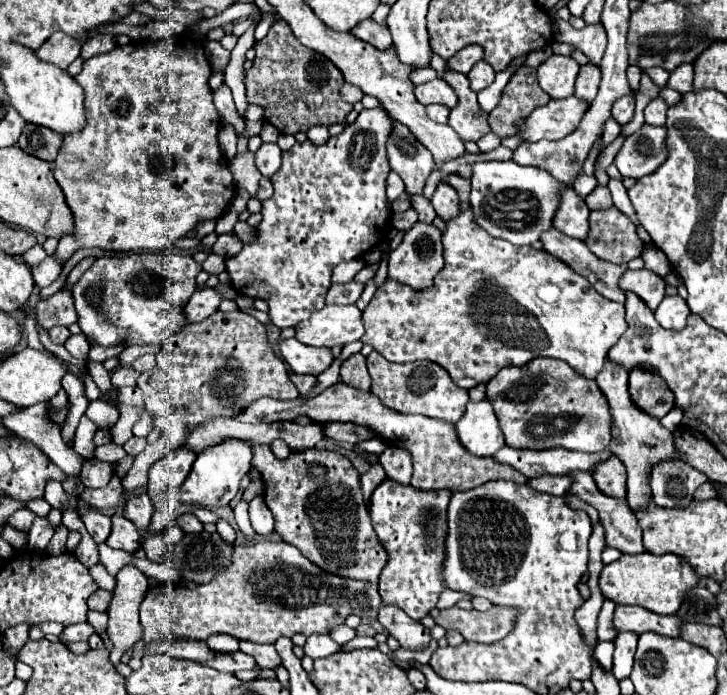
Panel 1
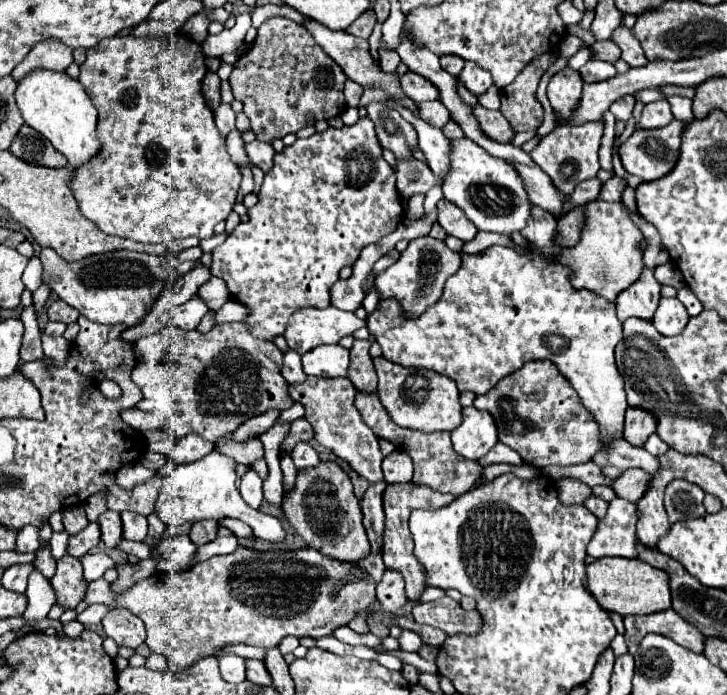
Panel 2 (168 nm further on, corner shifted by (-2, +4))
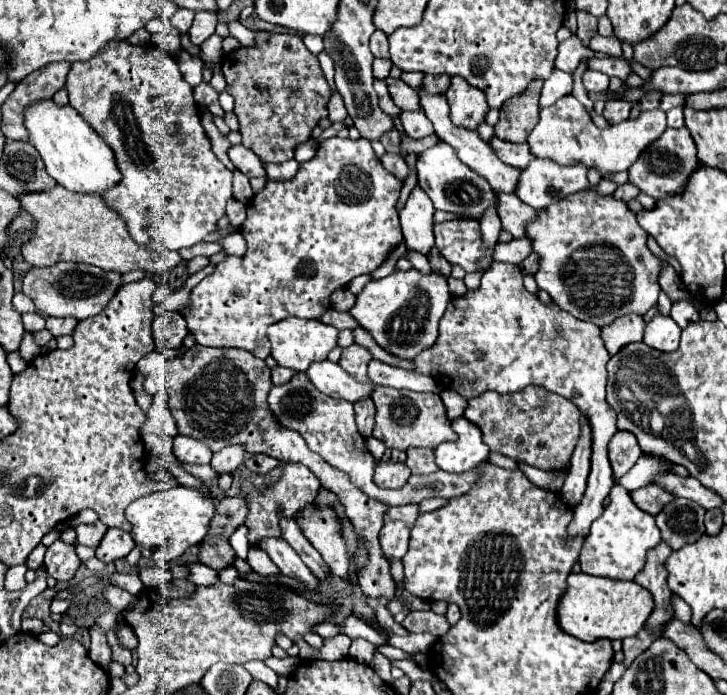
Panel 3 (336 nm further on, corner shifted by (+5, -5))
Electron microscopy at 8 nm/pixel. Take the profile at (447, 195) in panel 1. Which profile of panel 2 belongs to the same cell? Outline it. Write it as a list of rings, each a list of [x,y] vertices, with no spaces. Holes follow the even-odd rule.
[[[445,197],[437,203],[437,221],[439,225],[449,233],[455,235],[461,241],[471,241],[477,235],[475,225],[471,225],[471,221],[467,221],[463,209],[459,209],[455,203],[447,201]]]

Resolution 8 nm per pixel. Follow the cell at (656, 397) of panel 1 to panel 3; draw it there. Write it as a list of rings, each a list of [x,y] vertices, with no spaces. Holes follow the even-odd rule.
[[[616,432],[608,442],[608,460],[614,472],[614,480],[622,478],[630,470],[630,466],[636,464],[640,454],[642,450],[640,446],[636,446],[636,438],[632,438],[632,434]]]

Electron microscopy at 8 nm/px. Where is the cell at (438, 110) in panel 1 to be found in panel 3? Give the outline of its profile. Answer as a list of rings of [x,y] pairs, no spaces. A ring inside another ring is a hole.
[[[422,110],[402,112],[400,120],[402,120],[402,128],[404,128],[406,136],[410,136],[410,138],[424,138],[424,136],[434,134],[432,122],[426,118],[426,114]]]

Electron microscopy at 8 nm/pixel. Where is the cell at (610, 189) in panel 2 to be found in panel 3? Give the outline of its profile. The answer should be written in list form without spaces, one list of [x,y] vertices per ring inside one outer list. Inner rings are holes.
[[[628,182],[628,184],[622,184],[622,186],[614,192],[614,198],[620,198],[620,200],[630,202],[630,200],[634,200],[638,194],[640,194],[640,190],[636,190],[636,186]]]

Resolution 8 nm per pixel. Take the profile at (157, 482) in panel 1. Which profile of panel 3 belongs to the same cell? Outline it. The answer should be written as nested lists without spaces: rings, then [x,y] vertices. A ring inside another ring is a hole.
[[[176,436],[174,456],[180,462],[188,462],[188,464],[208,464],[212,458],[212,450],[204,446],[204,442],[200,440],[194,440],[188,436]]]

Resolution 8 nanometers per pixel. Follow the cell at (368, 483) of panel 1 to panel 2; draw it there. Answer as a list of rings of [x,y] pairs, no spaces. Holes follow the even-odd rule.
[[[377,481],[371,483],[361,499],[363,509],[363,525],[367,529],[371,541],[371,557],[363,561],[343,563],[335,559],[327,559],[321,553],[315,553],[311,547],[295,549],[295,551],[255,551],[243,545],[229,555],[211,557],[203,563],[197,563],[193,569],[183,573],[159,571],[159,575],[149,577],[147,581],[140,581],[131,589],[115,597],[111,587],[105,579],[97,579],[89,583],[85,601],[91,603],[105,603],[110,610],[126,608],[139,615],[147,627],[147,645],[153,653],[163,653],[169,659],[169,669],[177,673],[179,669],[191,667],[193,661],[201,657],[213,655],[217,649],[231,645],[231,643],[245,643],[255,645],[261,649],[277,647],[279,641],[287,635],[295,637],[313,637],[321,639],[333,635],[335,629],[347,625],[357,613],[373,607],[377,603],[375,587],[385,573],[385,565],[381,559],[381,535],[383,535],[383,503],[381,495],[385,491],[385,483]]]

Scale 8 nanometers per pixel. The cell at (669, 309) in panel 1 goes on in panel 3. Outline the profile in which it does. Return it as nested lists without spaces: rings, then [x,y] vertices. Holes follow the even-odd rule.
[[[656,314],[646,326],[642,342],[660,352],[674,352],[680,342],[680,332],[680,326],[672,318]]]

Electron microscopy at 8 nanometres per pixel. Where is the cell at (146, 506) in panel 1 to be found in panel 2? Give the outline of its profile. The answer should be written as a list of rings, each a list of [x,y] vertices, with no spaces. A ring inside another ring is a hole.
[[[123,511],[121,513],[123,519],[123,537],[125,539],[133,539],[133,541],[145,541],[147,537],[147,517],[139,515],[139,513],[131,513],[131,511]]]

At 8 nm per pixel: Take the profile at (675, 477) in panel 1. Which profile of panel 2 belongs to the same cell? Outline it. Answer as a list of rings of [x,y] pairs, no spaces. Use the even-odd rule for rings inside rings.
[[[685,479],[671,481],[665,489],[665,511],[669,515],[669,523],[685,521],[687,517],[701,517],[705,513],[703,497],[705,491],[699,485]]]

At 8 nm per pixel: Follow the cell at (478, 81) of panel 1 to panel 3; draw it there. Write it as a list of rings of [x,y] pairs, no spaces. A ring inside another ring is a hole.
[[[452,78],[452,84],[444,96],[450,104],[452,122],[466,130],[476,130],[490,110],[484,92],[468,86],[464,78]]]

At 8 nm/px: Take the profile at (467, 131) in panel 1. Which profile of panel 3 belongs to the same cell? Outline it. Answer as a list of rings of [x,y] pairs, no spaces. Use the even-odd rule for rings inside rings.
[[[494,136],[492,142],[490,142],[490,146],[494,148],[494,152],[496,152],[496,156],[498,156],[500,160],[504,160],[508,166],[518,168],[518,170],[524,170],[524,168],[534,160],[534,156],[532,156],[532,152],[528,150],[526,144],[500,142],[500,140]]]

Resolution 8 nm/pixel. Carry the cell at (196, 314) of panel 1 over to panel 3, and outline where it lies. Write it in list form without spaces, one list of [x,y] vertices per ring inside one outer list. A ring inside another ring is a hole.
[[[164,312],[156,316],[152,324],[152,336],[154,336],[155,350],[176,350],[182,346],[184,336],[188,334],[184,326],[184,318],[180,318],[180,312]]]

